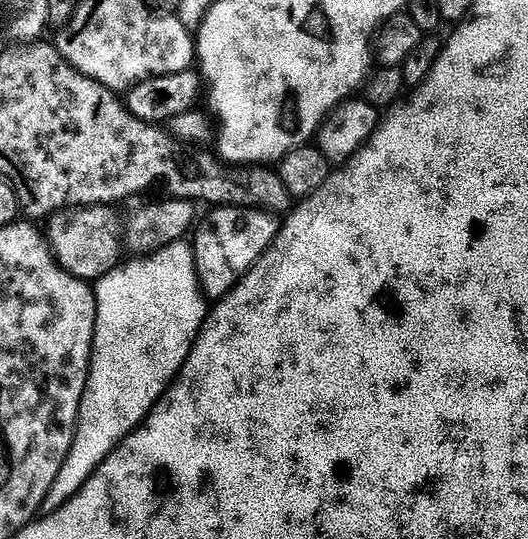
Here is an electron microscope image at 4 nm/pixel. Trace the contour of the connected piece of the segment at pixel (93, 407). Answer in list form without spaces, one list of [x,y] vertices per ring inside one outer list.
[[[185,239],[172,241],[141,256],[138,261],[118,264],[96,282],[97,322],[89,378],[73,446],[45,496],[46,514],[63,508],[110,453],[144,422],[185,366],[201,333],[207,298],[197,282],[192,244]]]

